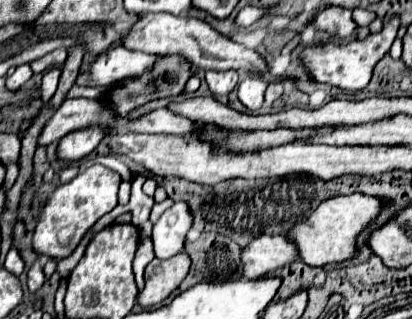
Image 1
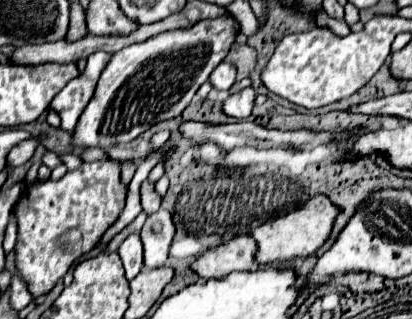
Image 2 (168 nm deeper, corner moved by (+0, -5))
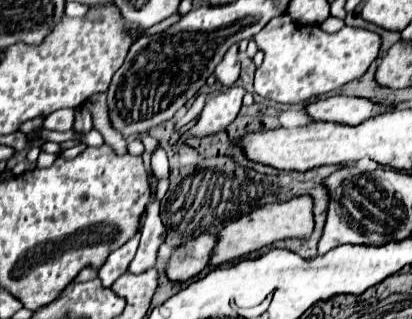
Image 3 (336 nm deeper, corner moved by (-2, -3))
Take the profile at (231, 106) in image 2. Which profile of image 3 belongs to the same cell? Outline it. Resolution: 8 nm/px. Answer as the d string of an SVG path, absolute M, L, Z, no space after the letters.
M232 86L232 88L212 96L204 106L198 124L192 130L188 130L182 138L196 138L196 136L202 138L202 136L216 134L216 132L228 128L236 120L238 112L242 108L244 94L246 94L244 88Z

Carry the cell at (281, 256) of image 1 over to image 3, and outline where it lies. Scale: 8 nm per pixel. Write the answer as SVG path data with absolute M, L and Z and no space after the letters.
M202 234L184 242L166 266L168 278L172 282L186 282L198 276L204 268L210 268L210 256L216 248L216 238L218 236L214 234Z

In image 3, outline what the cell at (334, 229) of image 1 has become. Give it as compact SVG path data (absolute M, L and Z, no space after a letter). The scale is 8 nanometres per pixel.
M308 194L292 198L292 200L282 202L282 204L266 204L266 206L252 210L250 214L238 218L236 222L230 222L218 234L218 244L214 248L210 264L218 266L218 264L234 262L238 258L248 256L250 252L256 252L264 246L278 242L278 240L288 240L288 238L306 240L306 238L310 238L310 234L314 232L314 212L312 210L314 210L314 200Z

